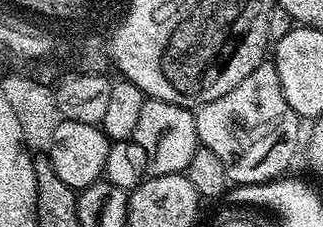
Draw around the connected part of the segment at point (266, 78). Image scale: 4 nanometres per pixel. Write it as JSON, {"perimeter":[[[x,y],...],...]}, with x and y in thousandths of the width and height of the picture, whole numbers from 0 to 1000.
{"perimeter":[[[820,260],[783,330],[759,330],[709,419],[619,463],[601,502],[616,634],[684,700],[706,802],[768,815],[848,797],[898,749],[889,740],[913,692],[932,520],[882,454],[870,348],[836,264]]]}

